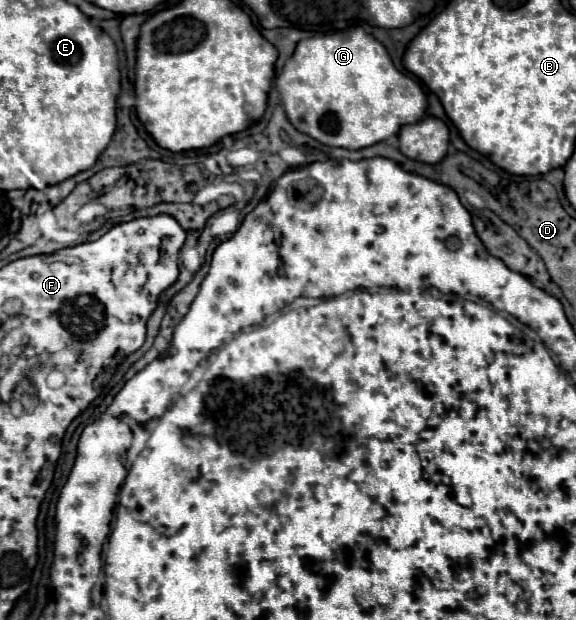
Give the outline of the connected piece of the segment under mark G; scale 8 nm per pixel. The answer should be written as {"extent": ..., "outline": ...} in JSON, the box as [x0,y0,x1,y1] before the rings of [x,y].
{"extent":[275,26,427,150],"outline":[[[361,26],[331,34],[316,34],[301,40],[293,56],[285,62],[283,72],[277,76],[275,88],[281,96],[287,118],[299,132],[309,134],[325,146],[339,146],[347,150],[367,148],[391,136],[397,136],[401,126],[419,122],[427,110],[427,96],[421,84],[399,72],[393,66],[385,46],[367,34]]]}

